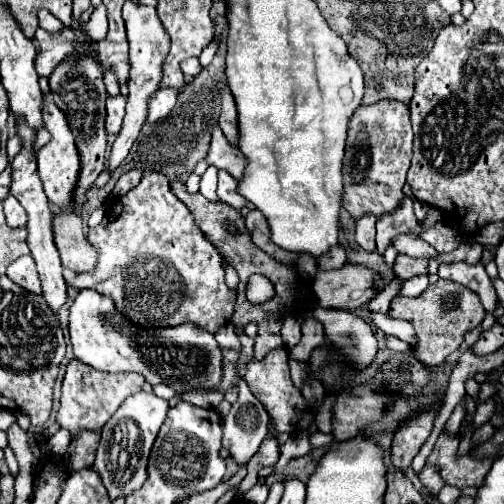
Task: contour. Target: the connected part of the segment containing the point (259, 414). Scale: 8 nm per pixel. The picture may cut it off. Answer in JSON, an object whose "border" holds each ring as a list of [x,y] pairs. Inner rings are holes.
{"border":[[[240,383],[238,401],[232,403],[230,413],[222,419],[222,429],[224,429],[224,439],[222,439],[224,449],[228,449],[228,451],[232,453],[234,461],[246,465],[246,463],[250,461],[250,457],[258,451],[264,435],[268,433],[268,415],[266,415],[266,409],[264,409],[264,405],[250,393],[250,389],[248,389],[246,383]]]}

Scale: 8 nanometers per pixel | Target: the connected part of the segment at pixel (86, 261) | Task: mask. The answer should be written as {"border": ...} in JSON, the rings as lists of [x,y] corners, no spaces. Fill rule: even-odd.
{"border":[[[68,211],[54,213],[52,231],[54,231],[56,249],[62,259],[62,267],[76,273],[92,271],[96,263],[96,251],[90,247],[88,239],[84,237],[80,215]]]}

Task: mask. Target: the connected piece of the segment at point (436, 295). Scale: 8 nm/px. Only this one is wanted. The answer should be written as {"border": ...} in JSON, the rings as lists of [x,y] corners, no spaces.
{"border":[[[438,279],[436,283],[428,285],[428,289],[418,297],[394,297],[388,315],[396,319],[406,319],[414,325],[416,345],[410,345],[410,349],[420,361],[434,367],[446,363],[446,357],[460,347],[464,333],[482,323],[486,311],[474,291],[460,283]]]}

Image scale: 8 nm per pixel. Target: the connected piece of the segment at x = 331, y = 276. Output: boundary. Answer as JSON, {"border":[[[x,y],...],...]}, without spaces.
{"border":[[[346,263],[340,269],[318,271],[312,283],[320,307],[358,309],[374,299],[386,285],[380,271],[364,265]]]}

